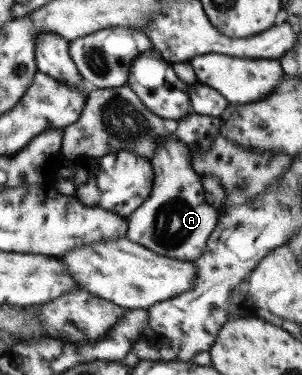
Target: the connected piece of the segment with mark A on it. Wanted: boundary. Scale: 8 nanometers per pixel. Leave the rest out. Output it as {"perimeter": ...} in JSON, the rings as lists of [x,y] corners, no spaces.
{"perimeter":[[[173,135],[155,144],[150,164],[152,188],[147,199],[127,217],[125,238],[146,247],[157,255],[182,262],[193,262],[204,250],[209,234],[215,228],[218,211],[205,202],[200,177],[190,164],[191,154],[185,144]]]}

